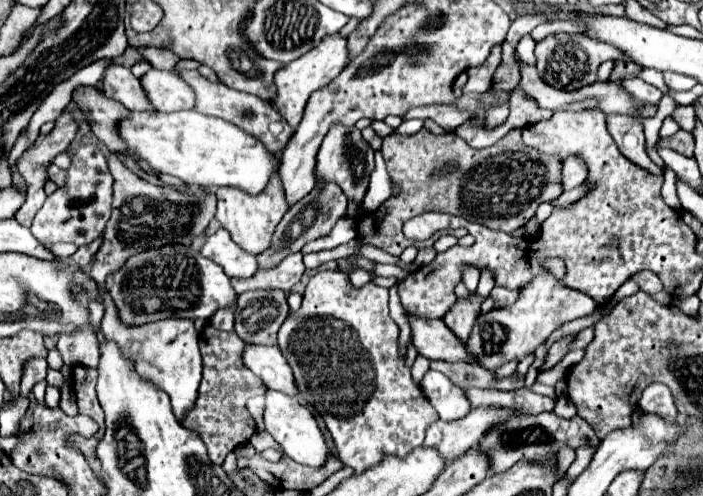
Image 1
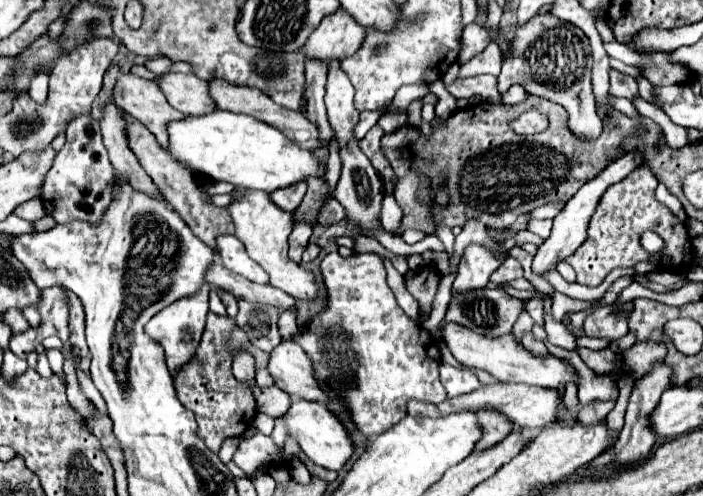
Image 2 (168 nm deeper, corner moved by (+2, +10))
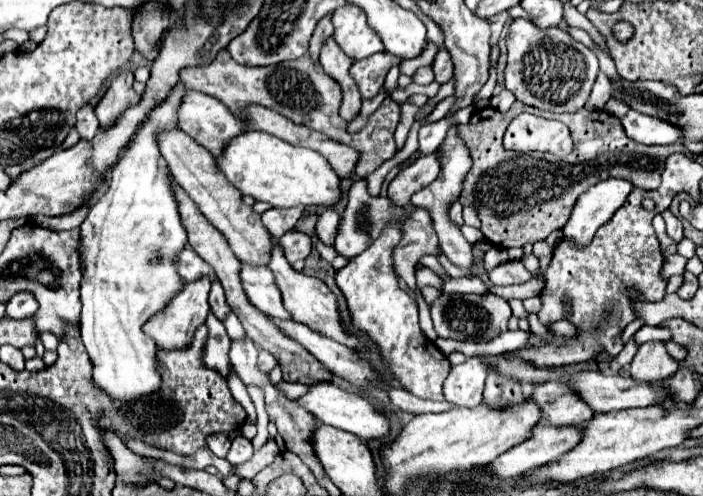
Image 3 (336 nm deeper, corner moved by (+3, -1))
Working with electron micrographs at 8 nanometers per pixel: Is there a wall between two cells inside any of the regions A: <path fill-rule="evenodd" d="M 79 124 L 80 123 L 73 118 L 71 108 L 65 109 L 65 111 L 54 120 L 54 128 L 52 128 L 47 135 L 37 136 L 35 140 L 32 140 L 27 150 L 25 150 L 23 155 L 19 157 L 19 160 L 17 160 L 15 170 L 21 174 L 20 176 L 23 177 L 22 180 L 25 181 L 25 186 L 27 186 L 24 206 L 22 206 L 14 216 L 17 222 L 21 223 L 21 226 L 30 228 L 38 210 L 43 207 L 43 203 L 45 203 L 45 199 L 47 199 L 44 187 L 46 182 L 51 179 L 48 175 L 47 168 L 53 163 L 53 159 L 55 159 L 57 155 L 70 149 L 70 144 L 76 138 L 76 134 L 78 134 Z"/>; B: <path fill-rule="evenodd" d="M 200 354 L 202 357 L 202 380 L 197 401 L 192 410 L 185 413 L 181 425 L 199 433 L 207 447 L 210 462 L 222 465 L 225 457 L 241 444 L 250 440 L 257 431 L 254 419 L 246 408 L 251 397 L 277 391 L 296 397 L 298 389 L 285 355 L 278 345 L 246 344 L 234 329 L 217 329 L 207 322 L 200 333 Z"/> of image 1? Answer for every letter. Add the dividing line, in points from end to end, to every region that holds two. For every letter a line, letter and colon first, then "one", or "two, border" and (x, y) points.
A: one
B: two, border (246, 344), (243, 347), (242, 361), (268, 390)

